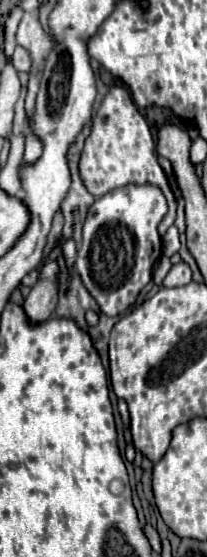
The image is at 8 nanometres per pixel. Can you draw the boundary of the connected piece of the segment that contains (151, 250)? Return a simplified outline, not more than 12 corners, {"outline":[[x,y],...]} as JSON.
{"outline":[[149,184],[89,208],[75,268],[103,314],[151,282],[167,202]]}

